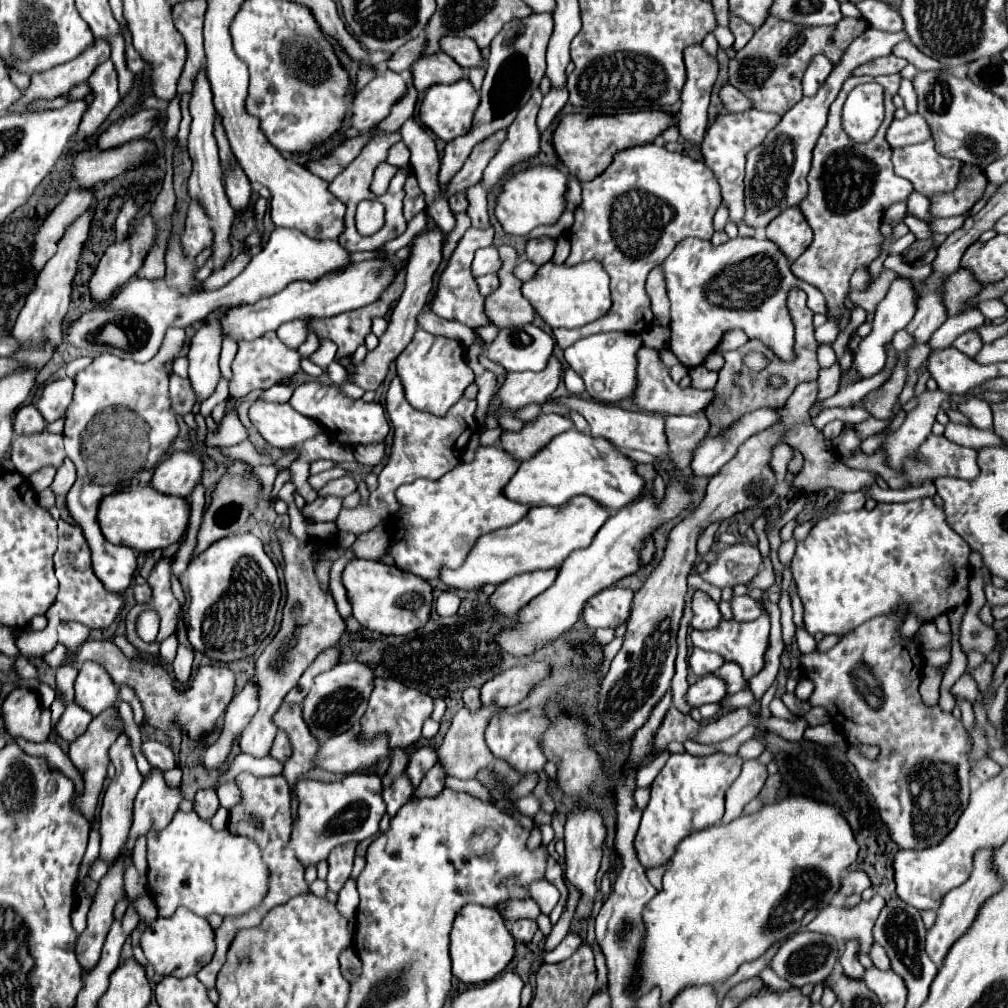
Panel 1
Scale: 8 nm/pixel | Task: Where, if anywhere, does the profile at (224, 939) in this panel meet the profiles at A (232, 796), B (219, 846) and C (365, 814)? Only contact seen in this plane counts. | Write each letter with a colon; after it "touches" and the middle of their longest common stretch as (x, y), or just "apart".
A: touches (240, 793)
B: touches (264, 863)
C: touches (292, 848)

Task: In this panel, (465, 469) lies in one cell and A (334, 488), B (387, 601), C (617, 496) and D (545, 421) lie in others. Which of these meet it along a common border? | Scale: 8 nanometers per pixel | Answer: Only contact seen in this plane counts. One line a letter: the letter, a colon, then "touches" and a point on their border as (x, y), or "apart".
A: apart
B: touches (411, 572)
C: touches (506, 496)
D: touches (508, 453)

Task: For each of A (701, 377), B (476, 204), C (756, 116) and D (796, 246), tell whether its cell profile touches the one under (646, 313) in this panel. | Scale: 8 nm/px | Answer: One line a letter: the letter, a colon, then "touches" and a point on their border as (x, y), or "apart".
A: apart
B: apart
C: touches (714, 179)
D: apart

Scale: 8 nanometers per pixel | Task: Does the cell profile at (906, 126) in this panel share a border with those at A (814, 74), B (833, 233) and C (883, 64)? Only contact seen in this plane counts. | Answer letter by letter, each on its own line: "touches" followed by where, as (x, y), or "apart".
A: apart
B: touches (885, 134)
C: apart

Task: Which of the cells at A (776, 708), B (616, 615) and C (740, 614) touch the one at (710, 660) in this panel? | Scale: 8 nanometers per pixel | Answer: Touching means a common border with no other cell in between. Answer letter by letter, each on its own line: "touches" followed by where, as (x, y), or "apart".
A: apart
B: apart
C: apart

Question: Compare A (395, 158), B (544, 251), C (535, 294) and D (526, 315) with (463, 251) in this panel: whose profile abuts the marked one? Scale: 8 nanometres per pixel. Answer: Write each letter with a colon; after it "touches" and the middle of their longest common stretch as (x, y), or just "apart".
A: apart
B: apart
C: apart
D: touches (485, 310)

